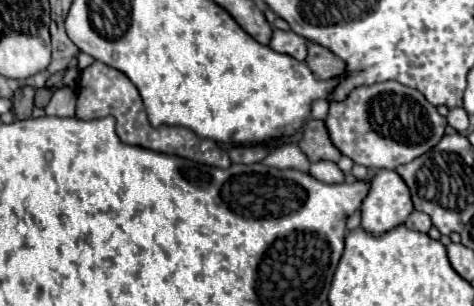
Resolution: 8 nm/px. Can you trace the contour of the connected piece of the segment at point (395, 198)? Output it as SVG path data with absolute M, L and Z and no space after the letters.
M379 171L373 181L369 195L361 205L361 227L379 237L399 225L411 215L413 203L407 185L395 171Z

